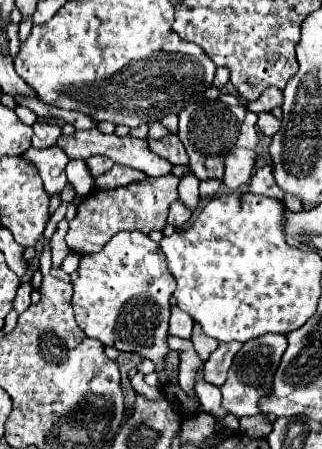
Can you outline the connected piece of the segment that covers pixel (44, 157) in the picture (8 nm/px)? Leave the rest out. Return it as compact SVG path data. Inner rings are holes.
M52 146L48 150L30 148L22 156L26 156L28 160L34 160L34 164L36 164L36 168L44 180L44 186L50 190L50 194L62 192L62 188L66 186L64 168L68 164L68 156L60 146Z

